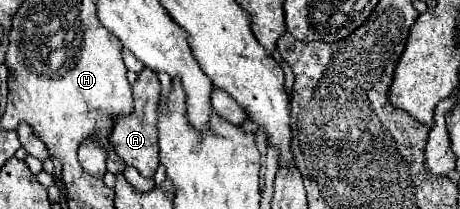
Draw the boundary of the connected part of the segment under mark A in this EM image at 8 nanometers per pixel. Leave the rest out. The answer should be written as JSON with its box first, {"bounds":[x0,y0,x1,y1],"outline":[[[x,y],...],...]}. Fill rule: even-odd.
{"bounds":[107,68,159,178],"outline":[[[143,68],[133,84],[133,98],[135,108],[131,116],[123,116],[115,120],[115,126],[111,128],[111,134],[107,136],[107,144],[111,150],[125,162],[135,166],[141,176],[153,178],[157,166],[159,166],[159,144],[157,144],[157,106],[159,106],[159,78],[151,68]]]}

